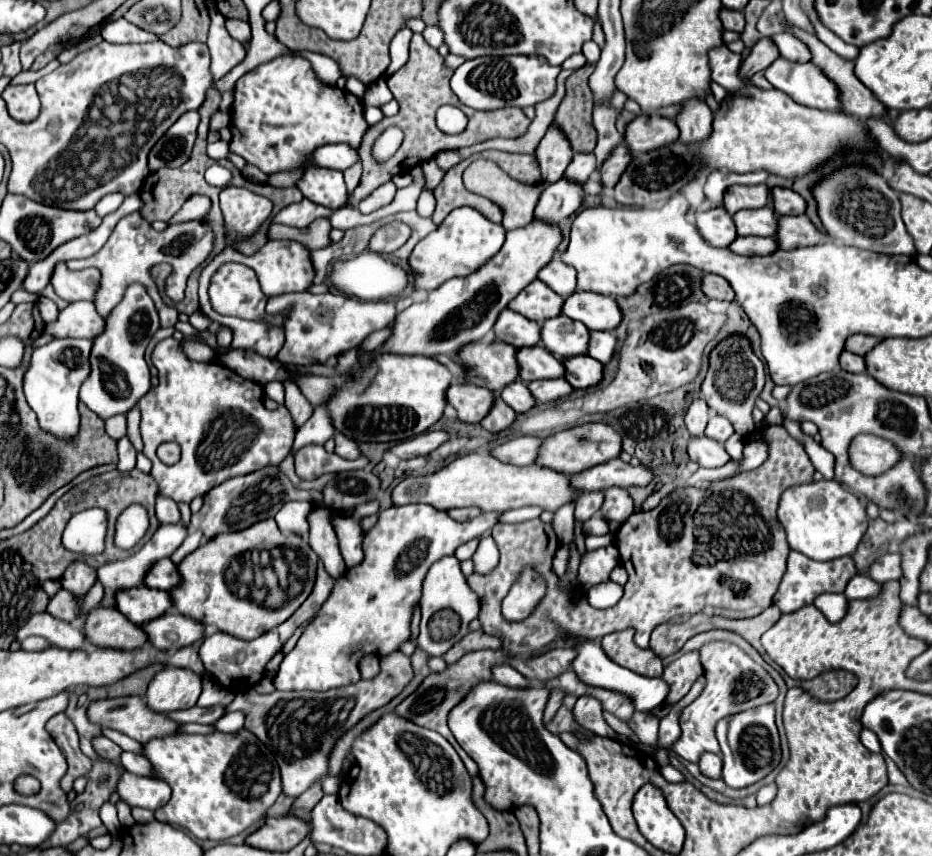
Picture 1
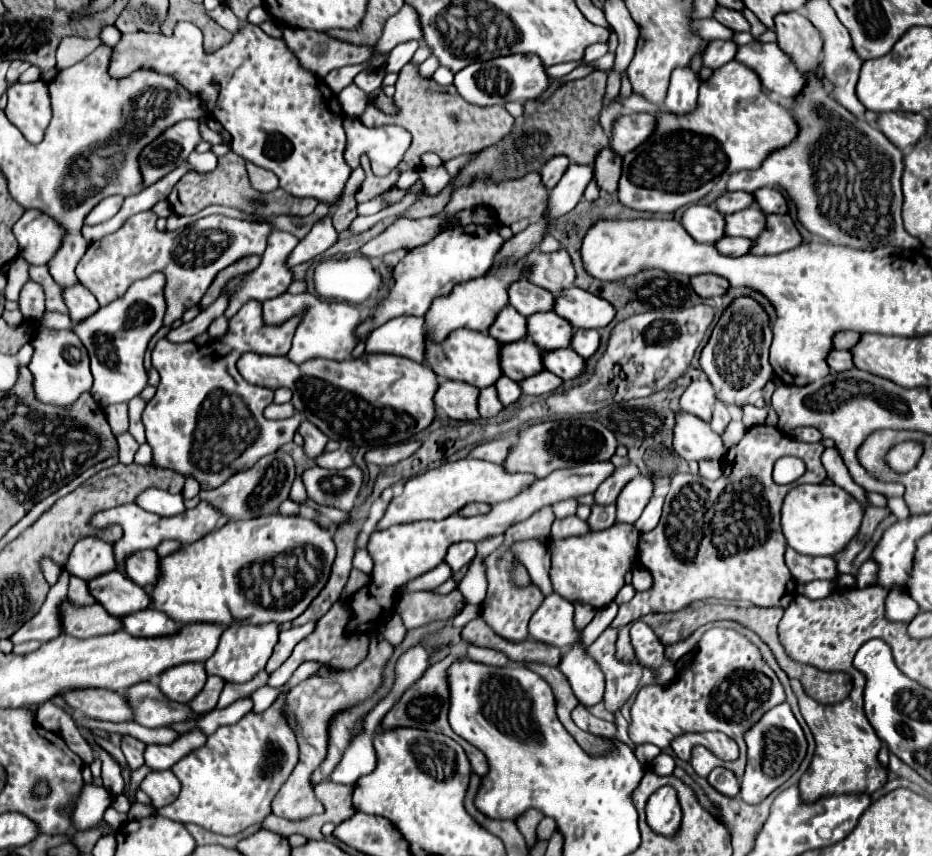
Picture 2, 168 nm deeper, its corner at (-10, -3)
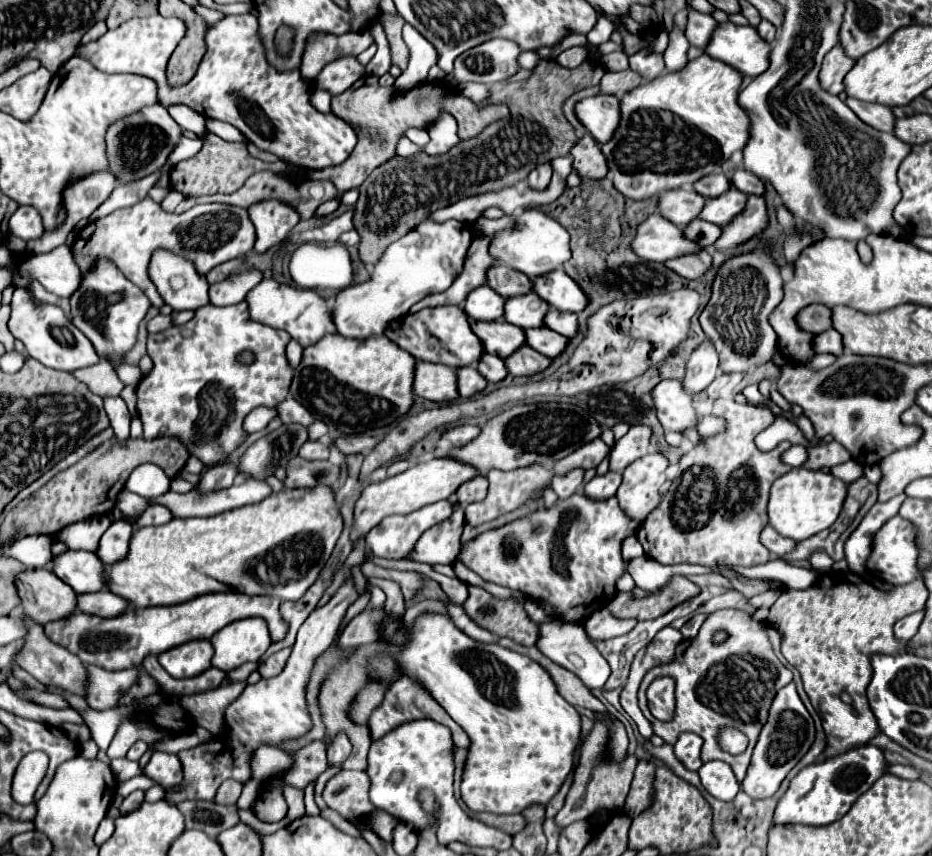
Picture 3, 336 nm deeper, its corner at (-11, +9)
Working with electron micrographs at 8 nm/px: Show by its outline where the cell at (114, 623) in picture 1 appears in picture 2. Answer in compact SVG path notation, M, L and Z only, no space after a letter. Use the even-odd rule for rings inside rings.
M63 600L59 606L59 620L61 620L63 634L75 636L75 638L103 636L103 634L121 630L121 624L117 622L117 618L111 616L99 604L77 606L69 600Z

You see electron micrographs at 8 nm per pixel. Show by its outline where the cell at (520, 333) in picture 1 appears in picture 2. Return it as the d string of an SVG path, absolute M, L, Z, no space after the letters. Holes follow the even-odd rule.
M511 306L501 308L495 316L495 322L489 326L487 334L493 336L497 342L521 340L525 338L525 318Z

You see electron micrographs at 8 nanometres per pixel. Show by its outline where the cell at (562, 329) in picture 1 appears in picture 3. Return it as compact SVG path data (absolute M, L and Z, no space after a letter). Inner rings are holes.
M528 292L524 296L508 298L504 310L506 310L504 312L506 322L510 322L522 330L528 330L528 328L544 326L544 316L548 314L550 306L544 304L544 300L540 300L540 296L536 296L534 292Z

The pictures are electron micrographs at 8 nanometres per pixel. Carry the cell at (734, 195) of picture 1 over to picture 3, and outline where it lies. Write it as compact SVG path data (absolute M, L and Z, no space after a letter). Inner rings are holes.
M710 174L710 176L704 176L702 180L698 180L694 184L694 188L704 198L714 198L714 196L722 196L724 192L728 192L732 188L732 180L724 174Z

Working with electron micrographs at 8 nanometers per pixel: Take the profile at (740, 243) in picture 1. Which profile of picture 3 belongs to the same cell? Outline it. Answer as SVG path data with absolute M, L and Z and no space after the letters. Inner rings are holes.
M700 218L692 220L692 222L684 228L686 238L698 242L700 246L712 246L712 244L716 242L716 238L720 236L720 232L722 232L722 226L718 226L718 224L708 224L706 220L700 220Z

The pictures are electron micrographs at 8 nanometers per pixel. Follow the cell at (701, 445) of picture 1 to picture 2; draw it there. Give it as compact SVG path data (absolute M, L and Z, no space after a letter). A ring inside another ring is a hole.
M679 410L675 414L673 426L673 450L685 460L701 460L701 458L723 458L725 446L707 422L701 418Z

